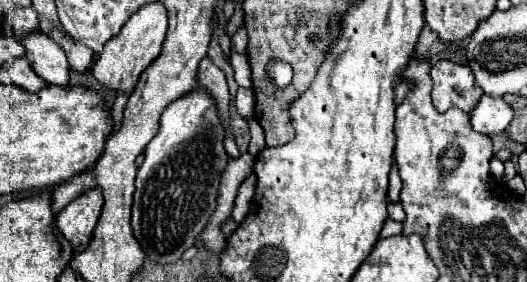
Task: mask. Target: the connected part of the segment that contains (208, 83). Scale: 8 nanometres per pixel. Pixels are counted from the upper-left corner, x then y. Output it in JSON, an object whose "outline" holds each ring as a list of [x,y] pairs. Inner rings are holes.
{"outline":[[[206,56],[206,58],[200,62],[198,82],[200,82],[206,90],[210,90],[210,94],[218,100],[218,106],[220,106],[220,110],[222,110],[222,120],[228,120],[230,96],[228,96],[226,78],[224,78],[224,72],[212,62],[210,56]]]}

